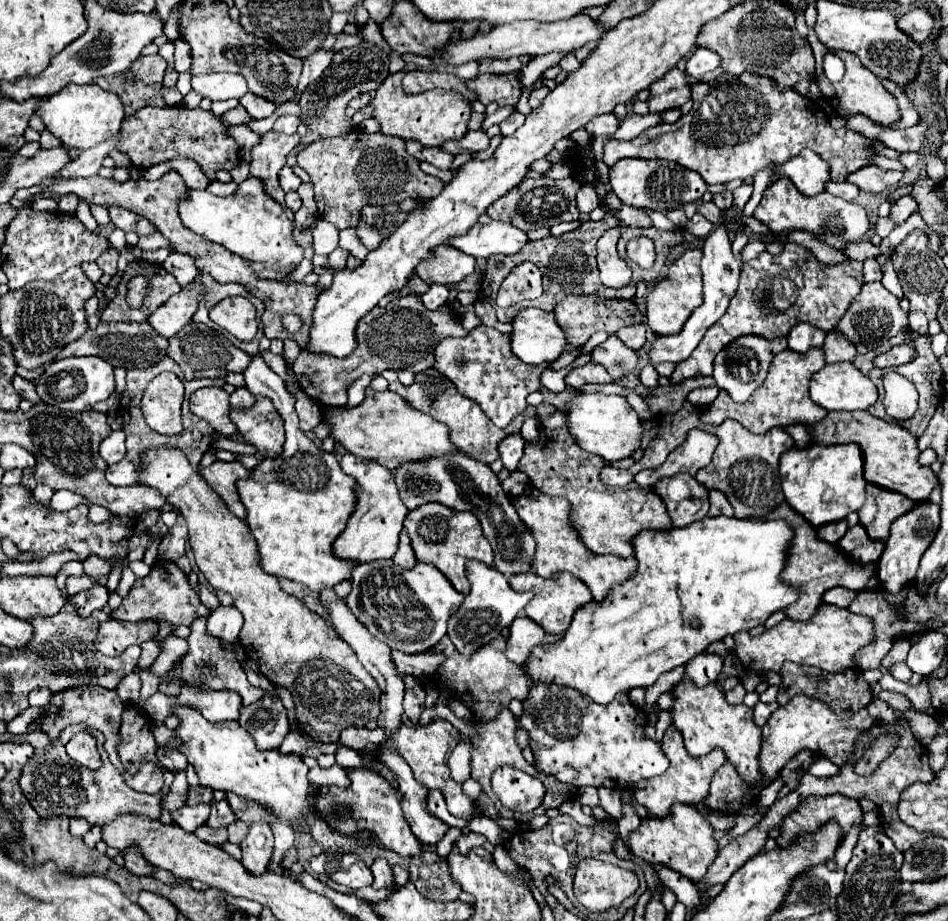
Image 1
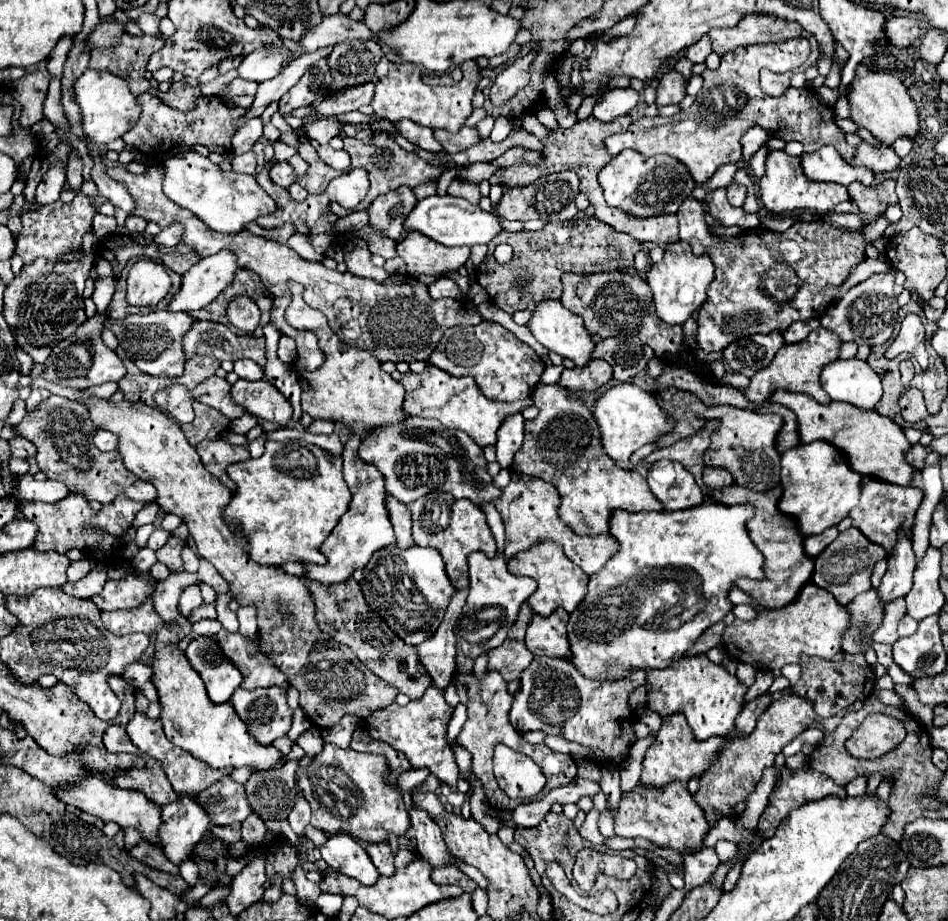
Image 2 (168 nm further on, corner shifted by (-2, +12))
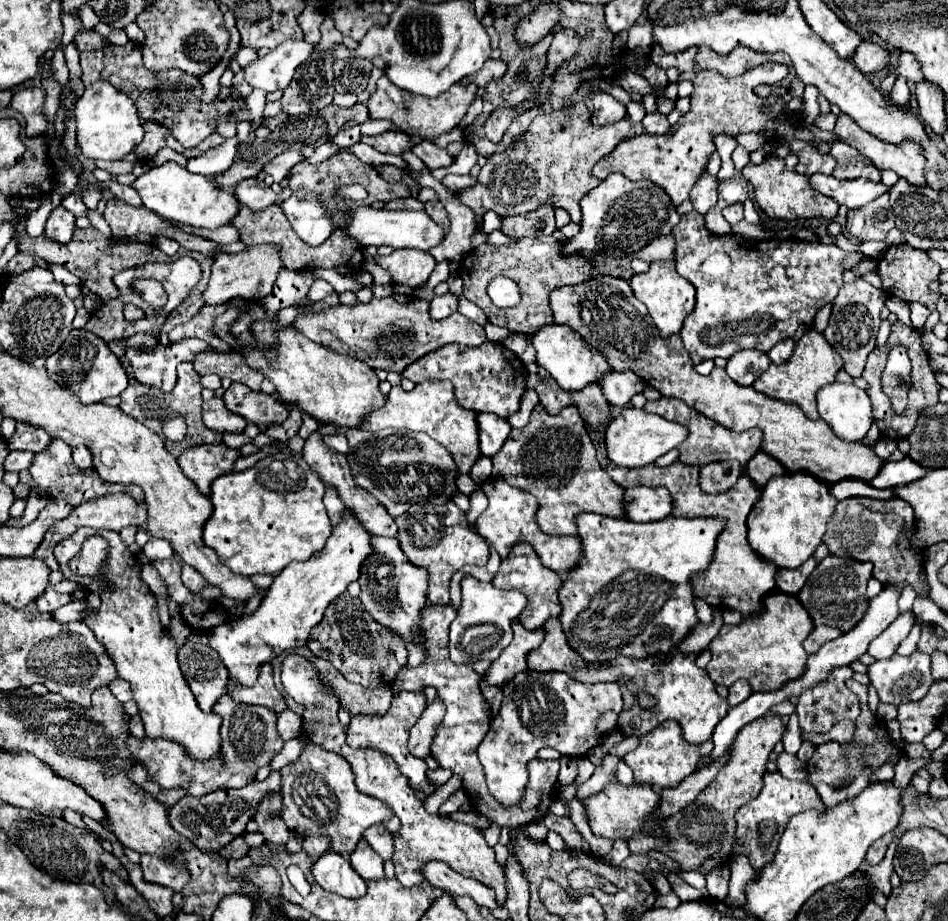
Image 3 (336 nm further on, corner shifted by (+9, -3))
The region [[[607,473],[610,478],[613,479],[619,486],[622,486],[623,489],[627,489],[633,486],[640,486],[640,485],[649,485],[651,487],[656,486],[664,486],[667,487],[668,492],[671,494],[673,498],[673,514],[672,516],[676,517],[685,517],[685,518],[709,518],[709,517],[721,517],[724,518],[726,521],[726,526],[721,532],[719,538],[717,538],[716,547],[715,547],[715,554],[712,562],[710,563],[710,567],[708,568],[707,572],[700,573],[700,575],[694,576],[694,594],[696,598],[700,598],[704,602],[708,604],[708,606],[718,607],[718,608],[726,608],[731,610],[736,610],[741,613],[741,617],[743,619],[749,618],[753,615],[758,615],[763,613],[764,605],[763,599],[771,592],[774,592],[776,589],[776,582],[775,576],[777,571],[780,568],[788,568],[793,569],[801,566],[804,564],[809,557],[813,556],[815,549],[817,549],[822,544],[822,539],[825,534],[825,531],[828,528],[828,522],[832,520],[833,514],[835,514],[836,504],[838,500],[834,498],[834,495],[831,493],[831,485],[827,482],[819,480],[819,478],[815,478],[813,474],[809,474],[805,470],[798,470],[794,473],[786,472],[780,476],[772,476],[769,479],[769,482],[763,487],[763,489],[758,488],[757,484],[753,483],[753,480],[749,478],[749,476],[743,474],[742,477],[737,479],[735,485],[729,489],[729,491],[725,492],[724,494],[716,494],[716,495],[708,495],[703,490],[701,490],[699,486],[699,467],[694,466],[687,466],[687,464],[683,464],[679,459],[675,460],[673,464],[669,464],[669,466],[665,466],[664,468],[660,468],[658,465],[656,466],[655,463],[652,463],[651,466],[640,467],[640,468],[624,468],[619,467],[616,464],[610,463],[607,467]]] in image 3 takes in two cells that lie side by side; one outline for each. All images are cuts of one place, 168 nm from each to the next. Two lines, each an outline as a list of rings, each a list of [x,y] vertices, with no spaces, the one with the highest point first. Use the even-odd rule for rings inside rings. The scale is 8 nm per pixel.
[[[679,459],[675,460],[673,464],[660,468],[655,463],[651,466],[640,468],[624,468],[619,467],[616,464],[610,463],[607,467],[607,473],[610,478],[613,479],[623,489],[627,489],[633,486],[649,485],[651,487],[664,486],[667,487],[668,492],[673,498],[673,514],[676,517],[685,518],[709,518],[709,517],[721,517],[726,521],[726,526],[721,532],[719,538],[717,538],[715,554],[710,567],[707,572],[700,573],[700,575],[694,576],[694,594],[696,598],[700,598],[708,604],[708,606],[726,608],[736,610],[741,613],[743,619],[749,618],[753,615],[763,613],[764,605],[763,599],[776,589],[775,576],[780,569],[775,564],[768,562],[762,556],[759,556],[753,548],[750,546],[750,542],[747,538],[747,517],[755,507],[755,504],[759,503],[761,498],[762,489],[757,487],[757,484],[753,483],[753,480],[749,476],[743,474],[742,477],[737,479],[735,485],[724,494],[708,495],[699,486],[699,467],[687,466],[683,464]]]
[[[805,470],[772,476],[762,489],[759,503],[747,517],[747,538],[751,548],[778,568],[801,566],[822,544],[837,503],[831,485]]]

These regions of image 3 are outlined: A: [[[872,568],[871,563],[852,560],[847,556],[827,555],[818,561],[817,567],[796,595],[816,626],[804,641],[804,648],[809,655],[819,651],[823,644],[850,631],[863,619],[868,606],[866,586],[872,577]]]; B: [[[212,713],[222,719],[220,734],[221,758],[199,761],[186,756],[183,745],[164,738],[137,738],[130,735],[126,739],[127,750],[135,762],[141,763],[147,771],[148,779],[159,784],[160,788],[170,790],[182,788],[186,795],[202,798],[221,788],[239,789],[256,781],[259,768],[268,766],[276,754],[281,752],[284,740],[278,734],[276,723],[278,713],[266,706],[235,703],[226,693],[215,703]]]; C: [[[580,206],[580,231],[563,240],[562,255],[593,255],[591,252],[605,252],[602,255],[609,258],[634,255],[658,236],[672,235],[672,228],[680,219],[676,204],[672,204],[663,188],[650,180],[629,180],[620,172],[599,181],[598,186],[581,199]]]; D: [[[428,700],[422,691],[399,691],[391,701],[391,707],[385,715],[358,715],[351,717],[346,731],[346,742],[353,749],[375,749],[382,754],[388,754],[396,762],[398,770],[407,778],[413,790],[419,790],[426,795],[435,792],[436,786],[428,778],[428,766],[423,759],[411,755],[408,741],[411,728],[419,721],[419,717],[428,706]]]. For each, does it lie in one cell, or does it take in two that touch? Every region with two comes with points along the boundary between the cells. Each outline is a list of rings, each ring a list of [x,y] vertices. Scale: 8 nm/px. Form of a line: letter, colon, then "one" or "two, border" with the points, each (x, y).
A: two, border (816, 626), (818, 624), (827, 624), (838, 627), (844, 632)
B: one
C: one
D: one

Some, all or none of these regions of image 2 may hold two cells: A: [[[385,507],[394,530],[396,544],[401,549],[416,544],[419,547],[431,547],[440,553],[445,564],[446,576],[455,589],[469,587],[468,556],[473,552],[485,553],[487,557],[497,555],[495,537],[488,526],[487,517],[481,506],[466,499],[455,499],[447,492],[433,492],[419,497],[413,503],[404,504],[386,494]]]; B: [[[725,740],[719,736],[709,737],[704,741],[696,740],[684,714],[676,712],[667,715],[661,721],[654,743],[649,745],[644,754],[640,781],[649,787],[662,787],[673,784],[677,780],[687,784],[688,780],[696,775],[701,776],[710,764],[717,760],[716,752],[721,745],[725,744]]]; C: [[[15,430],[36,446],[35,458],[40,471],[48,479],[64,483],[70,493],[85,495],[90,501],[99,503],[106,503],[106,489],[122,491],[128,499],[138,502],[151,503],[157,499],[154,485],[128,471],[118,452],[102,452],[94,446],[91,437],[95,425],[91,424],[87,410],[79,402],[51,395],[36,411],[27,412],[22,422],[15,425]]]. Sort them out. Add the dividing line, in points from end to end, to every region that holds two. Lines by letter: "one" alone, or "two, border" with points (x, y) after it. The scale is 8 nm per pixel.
A: two, border (407, 504), (412, 521), (410, 530), (414, 543)
B: one
C: one

